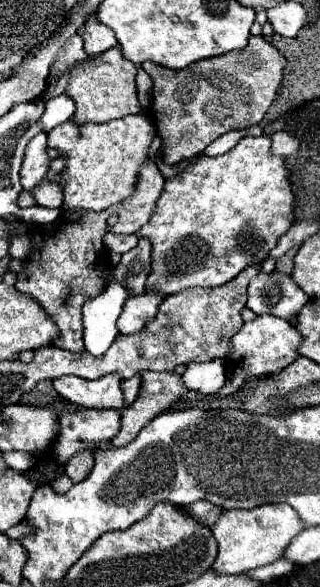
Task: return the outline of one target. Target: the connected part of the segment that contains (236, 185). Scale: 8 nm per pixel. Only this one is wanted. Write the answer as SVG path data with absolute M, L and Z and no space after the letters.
M245 136L229 152L221 156L199 156L195 164L187 166L177 176L167 178L165 190L157 200L153 218L145 226L141 226L141 230L137 230L137 236L149 238L153 248L151 274L145 284L145 292L153 294L129 296L125 300L123 312L117 320L119 332L135 334L143 330L145 324L153 318L153 314L157 314L163 296L171 296L195 286L221 286L233 280L247 266L265 262L269 252L275 248L277 240L293 226L295 220L295 192L289 178L289 168L285 166L283 158L277 158L271 152L269 136Z

